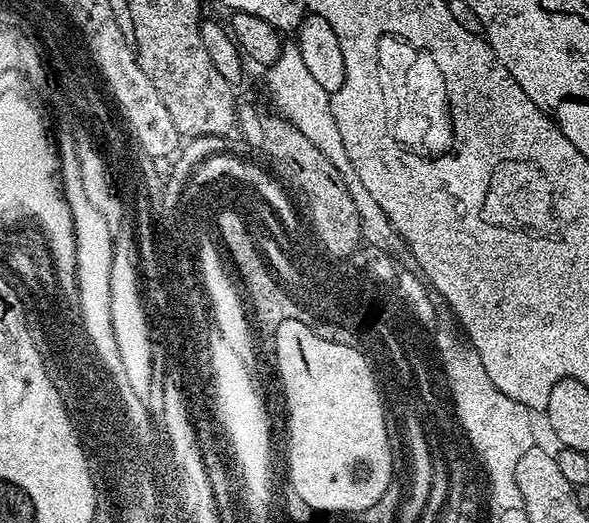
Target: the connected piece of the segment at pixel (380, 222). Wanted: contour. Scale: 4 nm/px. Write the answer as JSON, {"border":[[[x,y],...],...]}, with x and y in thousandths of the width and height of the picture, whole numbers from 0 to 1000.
{"border":[[[482,80],[477,109],[470,109],[470,117],[463,117],[463,124],[452,130],[450,143],[453,143],[453,166],[460,172],[460,185],[467,193],[465,207],[480,226],[504,239],[504,247],[511,247],[511,254],[518,254],[518,262],[525,262],[525,270],[531,270],[531,277],[538,277],[538,285],[545,285],[545,293],[552,293],[552,300],[565,308],[572,331],[579,331],[579,346],[586,346],[586,361],[593,361],[593,377],[599,377],[599,392],[606,392],[606,407],[613,415],[616,465],[657,491],[689,489],[693,486],[689,465],[671,444],[671,432],[660,423],[660,415],[654,415],[647,392],[633,384],[626,361],[613,354],[613,338],[606,338],[598,312],[593,310],[593,293],[586,293],[586,277],[579,272],[579,252],[572,247],[572,229],[565,224],[564,176],[545,170],[542,157],[525,141],[525,130],[520,128],[518,115],[511,111],[506,80]]]}

